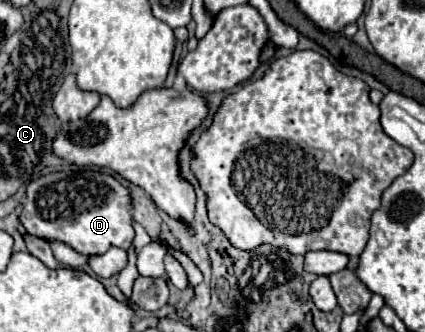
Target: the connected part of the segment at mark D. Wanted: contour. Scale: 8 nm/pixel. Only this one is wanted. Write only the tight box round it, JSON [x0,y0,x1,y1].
[21,170,133,256]

